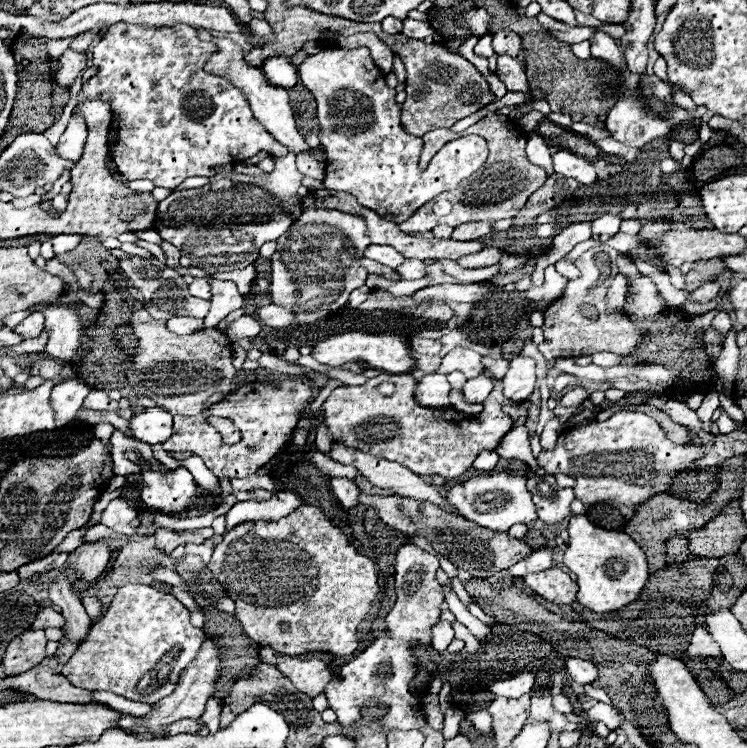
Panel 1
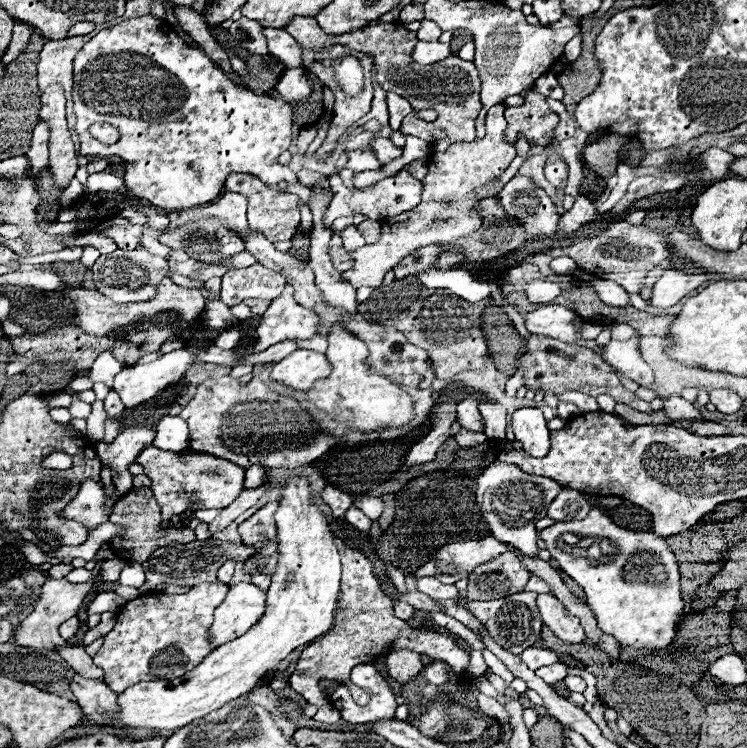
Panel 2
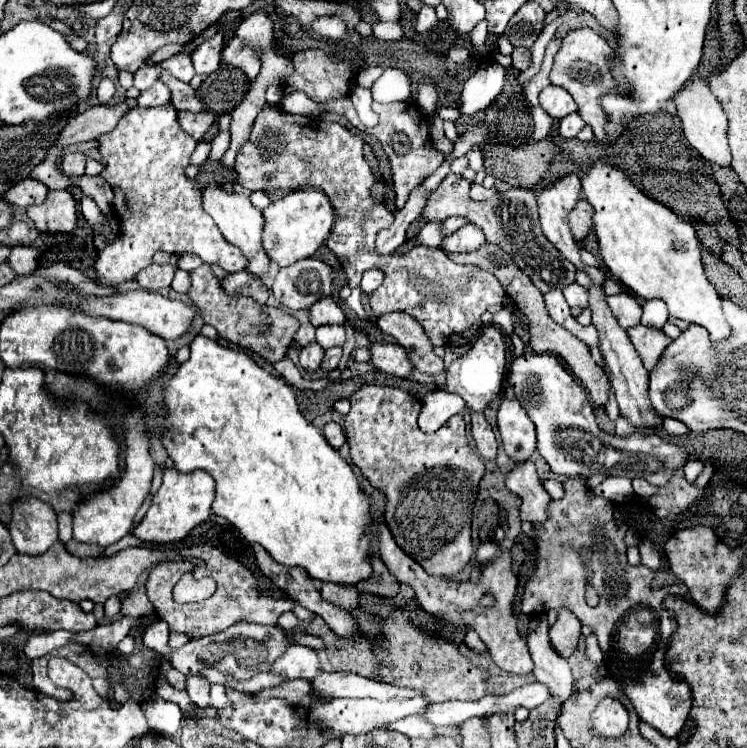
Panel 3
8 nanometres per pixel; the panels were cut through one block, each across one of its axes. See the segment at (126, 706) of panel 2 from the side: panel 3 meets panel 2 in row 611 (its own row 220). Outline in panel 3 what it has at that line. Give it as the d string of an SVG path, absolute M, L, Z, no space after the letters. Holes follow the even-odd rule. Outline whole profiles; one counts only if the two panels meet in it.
M302 188L290 192L288 196L272 202L268 208L262 210L264 214L264 250L268 252L270 260L280 266L290 266L302 258L314 256L314 252L328 240L332 226L334 226L334 208L328 196L314 188Z

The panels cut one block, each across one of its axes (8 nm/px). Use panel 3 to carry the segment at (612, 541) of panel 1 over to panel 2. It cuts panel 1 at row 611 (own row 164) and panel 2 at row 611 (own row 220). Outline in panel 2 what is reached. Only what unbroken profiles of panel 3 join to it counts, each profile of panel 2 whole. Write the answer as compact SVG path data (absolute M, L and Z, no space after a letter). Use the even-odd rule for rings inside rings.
M602 506L592 508L584 520L556 522L554 526L544 528L540 538L546 542L546 550L554 560L558 560L560 568L584 588L588 606L606 634L614 636L624 646L648 650L660 650L674 642L676 626L686 614L686 604L680 592L678 562L666 544L666 538L656 536L654 532L632 532L620 528L610 516L606 516ZM566 532L586 538L606 538L614 546L614 552L602 556L600 560L572 556L556 544Z

